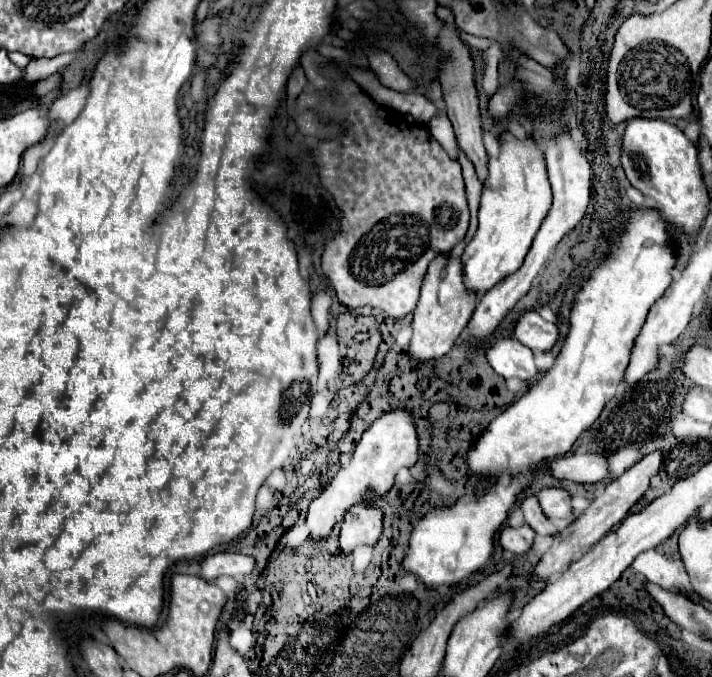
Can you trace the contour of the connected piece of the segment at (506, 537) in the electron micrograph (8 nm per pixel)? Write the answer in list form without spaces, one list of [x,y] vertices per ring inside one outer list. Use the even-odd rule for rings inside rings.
[[[524,524],[520,528],[506,526],[500,532],[500,544],[502,544],[504,550],[510,550],[510,552],[514,552],[518,556],[524,556],[532,548],[534,536],[536,536],[536,532],[528,524]]]

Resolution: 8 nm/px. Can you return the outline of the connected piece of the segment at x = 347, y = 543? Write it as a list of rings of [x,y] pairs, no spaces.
[[[366,504],[352,506],[340,528],[340,548],[350,554],[358,546],[374,546],[382,532],[382,510]]]

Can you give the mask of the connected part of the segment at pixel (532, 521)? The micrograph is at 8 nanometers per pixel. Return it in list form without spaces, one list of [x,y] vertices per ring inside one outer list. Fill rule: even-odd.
[[[528,496],[522,500],[522,512],[524,512],[524,518],[526,522],[538,532],[538,534],[544,534],[544,536],[556,536],[558,534],[558,528],[546,518],[546,514],[540,510],[540,504],[538,504],[538,498],[536,496]]]

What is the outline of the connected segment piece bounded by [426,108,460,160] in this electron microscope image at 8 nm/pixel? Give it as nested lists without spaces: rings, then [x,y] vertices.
[[[440,108],[438,116],[434,116],[426,126],[428,126],[430,134],[444,146],[444,150],[450,154],[450,158],[456,158],[456,160],[458,160],[460,148],[458,148],[458,142],[456,142],[456,138],[454,138],[452,124],[450,124],[450,120],[446,118],[444,108]]]

